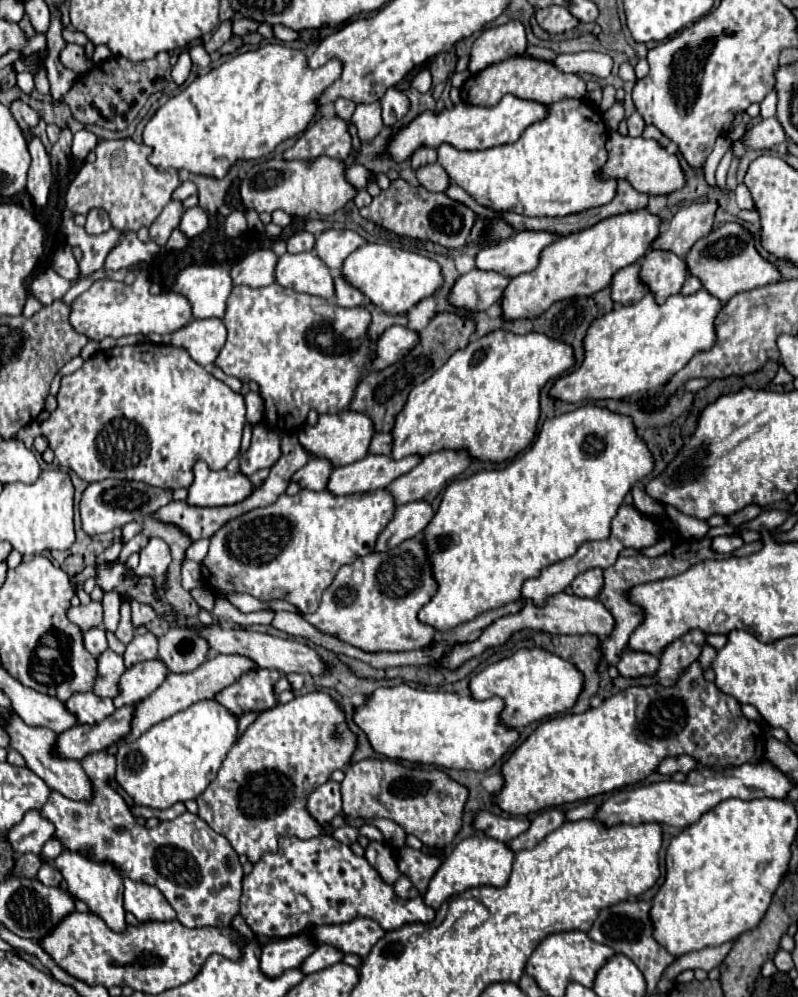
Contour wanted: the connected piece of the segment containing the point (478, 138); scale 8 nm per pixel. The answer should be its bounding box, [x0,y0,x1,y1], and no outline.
[389,94,549,162]

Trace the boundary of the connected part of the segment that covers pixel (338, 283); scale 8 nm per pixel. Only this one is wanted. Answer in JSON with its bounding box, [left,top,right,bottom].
[335,274,365,308]

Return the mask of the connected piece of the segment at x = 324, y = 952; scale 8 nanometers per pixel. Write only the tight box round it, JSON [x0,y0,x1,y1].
[301,944,343,974]

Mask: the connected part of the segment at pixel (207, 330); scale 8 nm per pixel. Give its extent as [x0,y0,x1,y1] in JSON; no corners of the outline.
[149,318,227,366]

